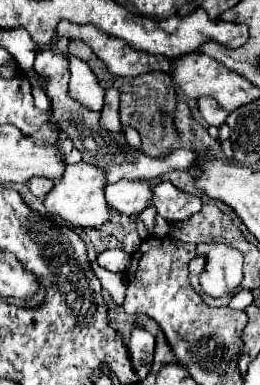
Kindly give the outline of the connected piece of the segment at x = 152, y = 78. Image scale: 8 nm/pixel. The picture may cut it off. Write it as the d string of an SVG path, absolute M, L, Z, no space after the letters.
M70 40L68 52L72 56L82 58L90 66L90 70L96 74L96 78L98 78L98 82L100 82L100 86L104 90L116 88L120 92L120 122L124 126L132 126L134 130L138 130L146 156L152 156L152 158L162 156L174 144L180 142L180 134L178 134L178 130L174 126L174 116L172 116L172 126L166 128L166 132L160 126L162 124L160 116L162 116L164 110L166 110L166 114L174 114L176 112L176 90L172 88L172 80L170 80L170 76L166 72L148 72L148 74L140 74L140 76L132 76L132 78L118 78L118 76L112 76L112 74L108 74L104 70L102 62L96 60L94 52L82 40Z

